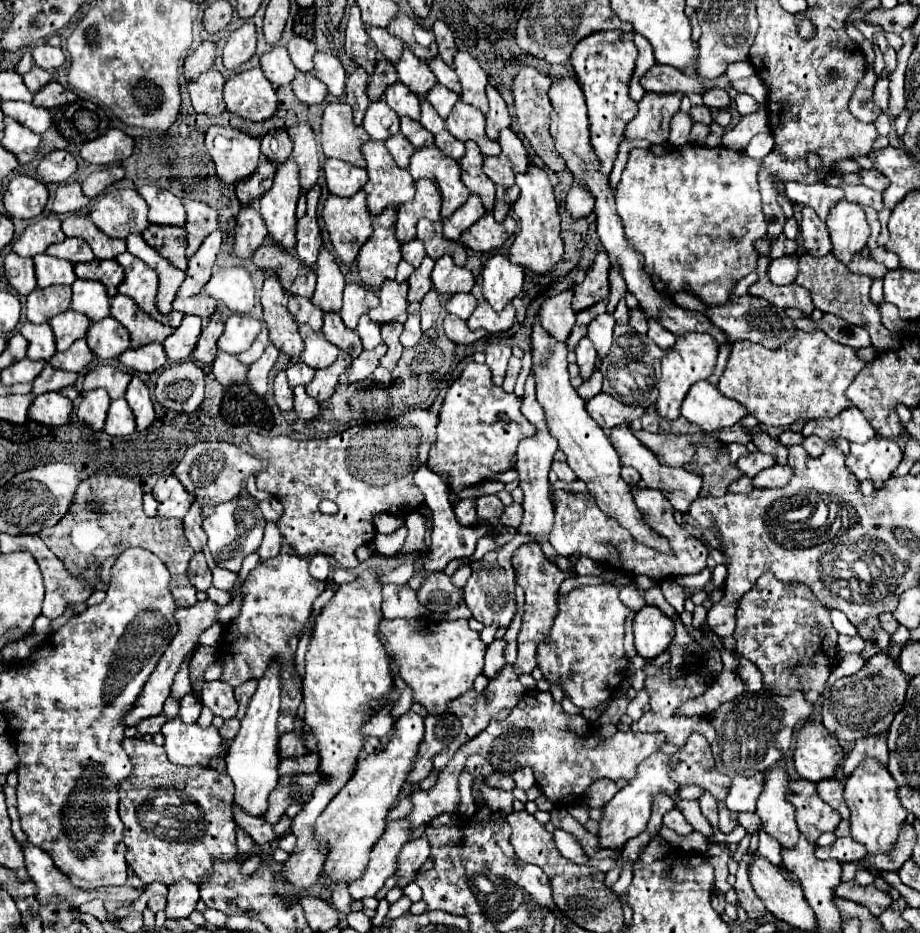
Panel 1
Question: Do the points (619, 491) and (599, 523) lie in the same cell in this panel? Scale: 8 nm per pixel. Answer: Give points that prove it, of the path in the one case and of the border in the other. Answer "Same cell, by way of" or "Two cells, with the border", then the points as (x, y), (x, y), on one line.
Two cells, with the border (589, 491), (595, 497), (597, 506), (605, 514), (612, 516), (614, 521), (617, 521), (623, 528), (626, 528), (636, 543), (644, 544), (649, 548)

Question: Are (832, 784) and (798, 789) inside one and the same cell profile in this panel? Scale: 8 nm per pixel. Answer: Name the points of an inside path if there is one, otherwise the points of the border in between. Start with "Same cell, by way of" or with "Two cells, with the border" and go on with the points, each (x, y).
Two cells, with the border (816, 783), (817, 792), (819, 793), (821, 800), (823, 800), (823, 802), (826, 802), (829, 806), (832, 806), (833, 810), (836, 810), (842, 819)

